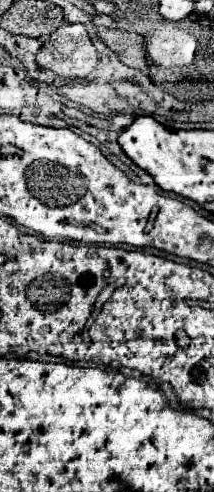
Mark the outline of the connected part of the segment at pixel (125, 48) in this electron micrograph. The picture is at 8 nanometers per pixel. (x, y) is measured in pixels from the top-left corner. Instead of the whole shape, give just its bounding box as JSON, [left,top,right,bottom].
[98,29,148,71]

